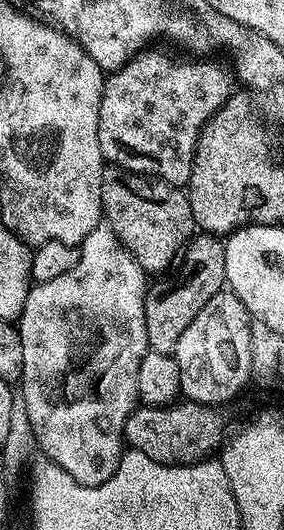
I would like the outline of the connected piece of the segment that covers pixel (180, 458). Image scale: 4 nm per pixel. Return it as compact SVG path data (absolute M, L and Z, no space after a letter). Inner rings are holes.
M184 400L173 405L144 405L140 404L129 415L129 419L123 428L124 442L130 448L141 451L141 455L147 455L162 465L196 465L198 461L206 461L211 453L224 444L223 437L223 412L222 408L214 405L198 405L196 401Z

